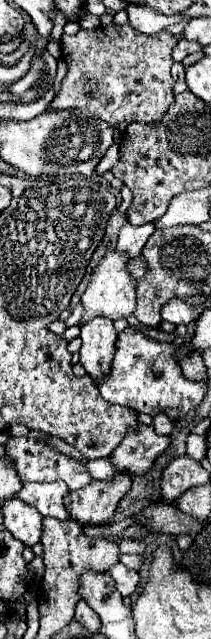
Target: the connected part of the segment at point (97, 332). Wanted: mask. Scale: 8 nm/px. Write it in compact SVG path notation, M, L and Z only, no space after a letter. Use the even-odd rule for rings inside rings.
M95 316L93 320L81 324L83 346L79 350L81 364L93 380L101 380L109 372L109 364L115 352L117 330L107 316Z

